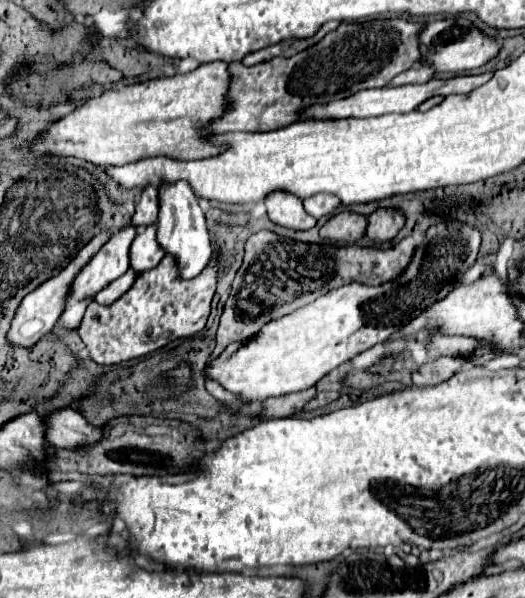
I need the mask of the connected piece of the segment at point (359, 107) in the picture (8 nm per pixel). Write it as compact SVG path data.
M479 74L479 76L457 76L451 80L429 80L425 84L419 86L397 86L397 88L375 88L375 90L361 90L355 92L353 96L347 96L343 100L333 100L327 104L311 104L307 108L303 108L299 112L299 120L325 120L325 118L375 118L375 116L383 116L383 114L407 114L411 110L415 110L421 102L425 102L427 98L441 94L441 96L449 96L449 94L467 94L475 88L479 88L481 84L485 84L493 74Z

